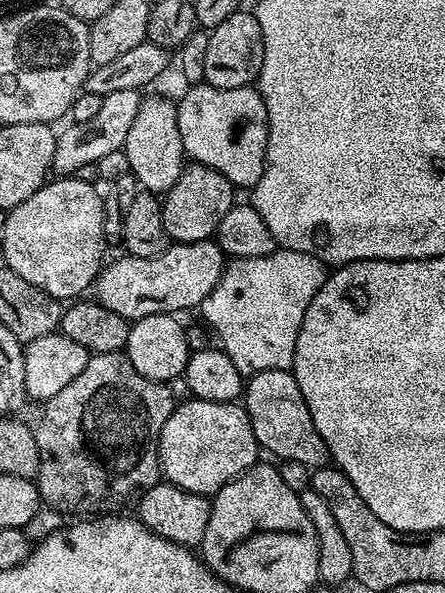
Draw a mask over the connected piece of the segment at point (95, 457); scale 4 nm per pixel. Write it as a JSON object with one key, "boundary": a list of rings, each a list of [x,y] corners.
{"boundary":[[[114,351],[113,353],[101,353],[100,355],[91,355],[88,358],[85,369],[57,393],[57,397],[46,400],[42,404],[43,416],[39,419],[39,427],[34,428],[37,449],[39,450],[39,471],[36,473],[34,480],[39,486],[39,497],[44,504],[47,503],[55,511],[60,511],[63,515],[79,515],[75,517],[102,517],[108,513],[119,513],[130,505],[138,504],[139,498],[143,496],[153,484],[160,482],[161,468],[159,465],[159,434],[161,429],[165,429],[165,421],[169,421],[172,411],[177,404],[171,396],[167,383],[158,383],[149,377],[141,377],[137,369],[127,360],[123,351]]]}

